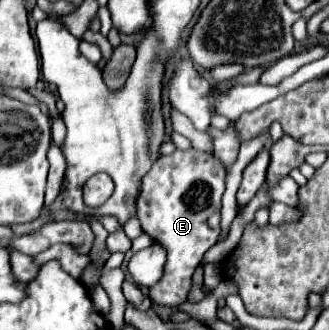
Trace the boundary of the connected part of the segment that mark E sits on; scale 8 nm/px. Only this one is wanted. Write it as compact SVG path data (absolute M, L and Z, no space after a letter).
M175 149L171 155L159 157L157 163L149 169L143 179L143 189L137 199L137 217L141 221L141 229L167 251L165 275L157 281L157 285L149 287L149 299L159 305L179 307L187 301L187 293L191 289L191 275L195 267L201 263L203 253L217 243L219 239L219 213L221 213L221 195L225 191L225 167L209 153L197 149Z

